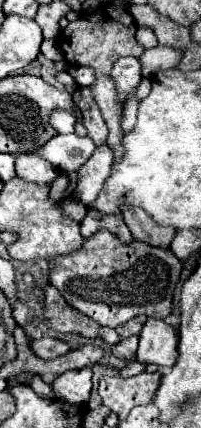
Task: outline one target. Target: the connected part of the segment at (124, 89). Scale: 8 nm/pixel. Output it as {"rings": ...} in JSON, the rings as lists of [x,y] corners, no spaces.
{"rings":[[[122,57],[116,61],[112,69],[114,83],[118,87],[118,101],[126,101],[126,97],[132,93],[132,89],[140,83],[142,79],[142,65],[136,57]]]}

